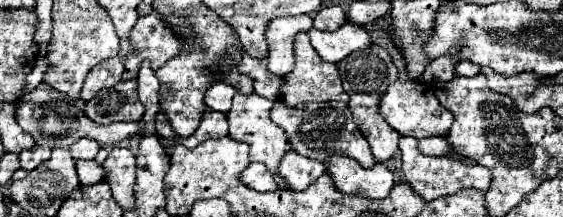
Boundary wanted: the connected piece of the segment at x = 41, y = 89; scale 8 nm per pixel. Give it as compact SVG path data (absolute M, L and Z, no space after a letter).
M39 84L33 92L25 94L19 100L17 122L23 130L27 130L35 138L35 144L49 146L49 148L71 146L79 138L93 138L101 144L119 144L121 140L139 134L141 128L143 128L141 122L113 122L109 126L99 126L83 114L83 110L77 106L75 100L65 98L65 94L49 88L47 84Z

